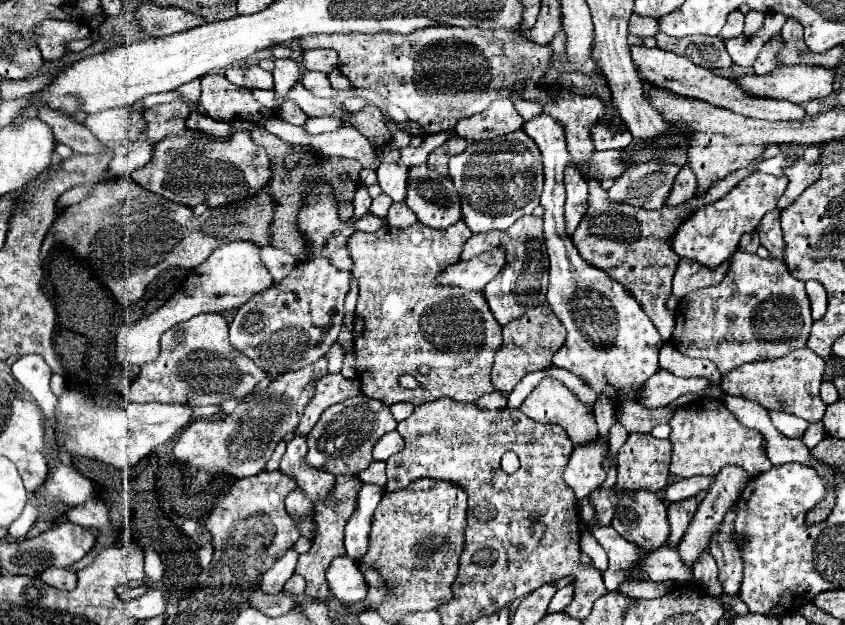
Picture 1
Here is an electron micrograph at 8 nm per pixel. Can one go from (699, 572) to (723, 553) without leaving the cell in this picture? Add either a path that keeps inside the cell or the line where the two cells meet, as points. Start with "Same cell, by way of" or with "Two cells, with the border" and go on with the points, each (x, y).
Two cells, with the border (709, 552), (710, 555), (712, 555), (712, 557), (714, 557), (714, 559), (716, 560), (718, 566), (718, 579), (721, 588), (723, 589), (723, 592)

